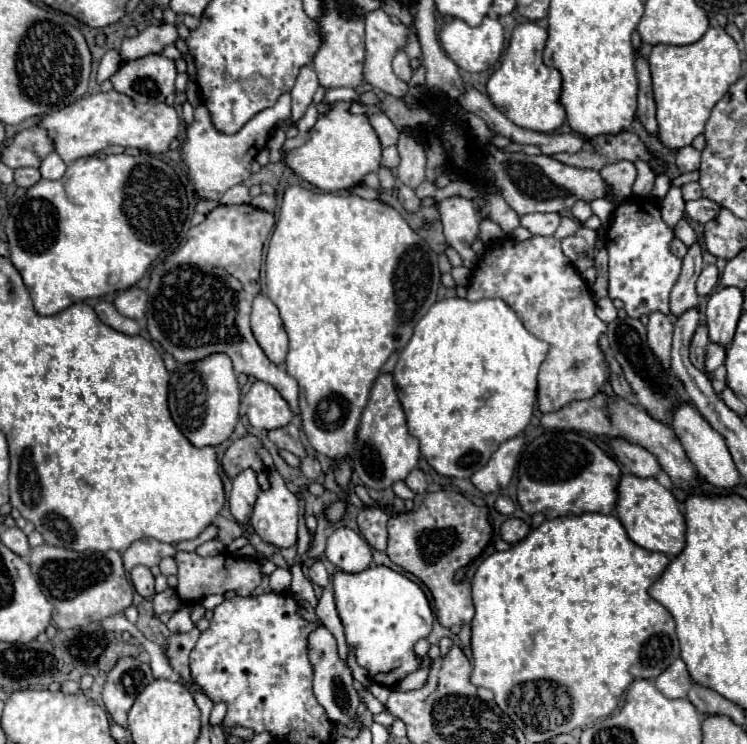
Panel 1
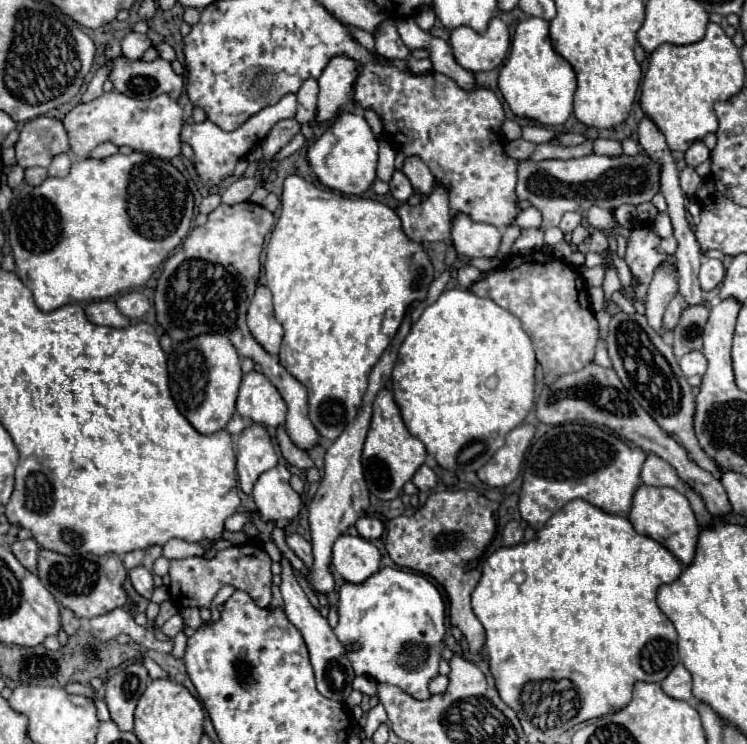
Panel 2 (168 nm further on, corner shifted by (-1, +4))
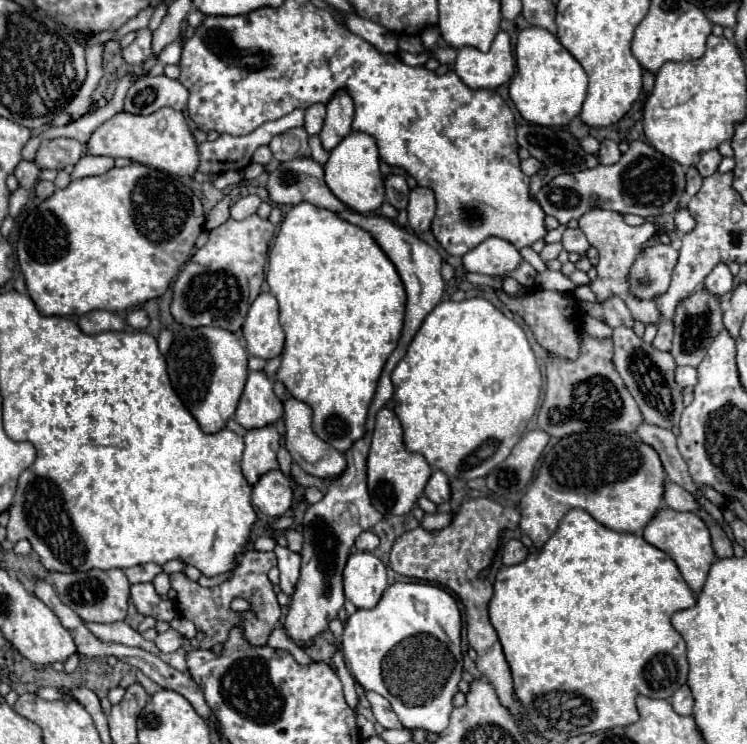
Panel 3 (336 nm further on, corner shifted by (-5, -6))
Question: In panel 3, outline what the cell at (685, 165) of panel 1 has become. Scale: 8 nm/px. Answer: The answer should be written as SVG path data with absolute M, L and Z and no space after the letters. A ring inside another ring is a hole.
M708 150L706 154L702 154L702 158L696 164L696 168L698 168L698 172L702 176L712 176L718 170L720 162L722 162L722 154L718 150Z

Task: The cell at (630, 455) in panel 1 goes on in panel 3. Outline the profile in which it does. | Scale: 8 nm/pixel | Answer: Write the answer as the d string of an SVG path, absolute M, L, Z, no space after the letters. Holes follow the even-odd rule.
M666 484L664 504L678 512L698 512L702 508L702 504L688 490L682 490L682 486L674 484Z

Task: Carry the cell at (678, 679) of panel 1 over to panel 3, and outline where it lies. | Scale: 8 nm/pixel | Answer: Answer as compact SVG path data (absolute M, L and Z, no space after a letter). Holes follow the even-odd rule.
M684 684L678 688L678 692L672 696L672 708L680 714L680 716L690 716L692 714L692 706L694 706L694 698L690 688Z

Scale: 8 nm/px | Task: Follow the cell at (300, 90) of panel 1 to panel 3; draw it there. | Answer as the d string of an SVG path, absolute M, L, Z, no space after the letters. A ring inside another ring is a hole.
M312 104L310 108L306 108L304 130L308 132L308 136L320 134L322 124L324 124L324 116L326 116L326 106L324 104Z

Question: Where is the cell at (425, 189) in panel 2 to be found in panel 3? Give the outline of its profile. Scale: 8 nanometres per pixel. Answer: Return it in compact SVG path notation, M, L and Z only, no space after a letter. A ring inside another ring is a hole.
M422 186L414 188L410 192L410 202L408 202L406 212L408 212L408 222L410 222L412 232L416 232L416 234L428 232L434 212L436 212L434 192L430 188L422 188Z

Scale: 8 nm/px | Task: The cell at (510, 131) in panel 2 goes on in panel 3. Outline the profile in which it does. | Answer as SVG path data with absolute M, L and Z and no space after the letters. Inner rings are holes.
M522 124L522 126L518 126L518 146L526 148L530 152L530 156L542 164L542 170L530 178L530 188L534 194L542 186L546 186L546 182L556 178L558 174L566 174L566 172L576 174L586 168L598 166L598 158L592 154L586 154L580 146L580 140L574 138L566 128L546 128L546 126L538 126L538 124Z

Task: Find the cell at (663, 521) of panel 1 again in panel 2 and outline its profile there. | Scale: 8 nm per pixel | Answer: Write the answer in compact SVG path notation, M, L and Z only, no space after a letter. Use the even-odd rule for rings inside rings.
M640 484L638 490L634 492L628 520L634 524L636 532L642 532L644 536L650 536L652 540L658 540L660 544L664 544L664 548L668 548L684 566L692 562L700 526L698 526L696 516L690 508L690 502L678 490L654 488L648 484Z

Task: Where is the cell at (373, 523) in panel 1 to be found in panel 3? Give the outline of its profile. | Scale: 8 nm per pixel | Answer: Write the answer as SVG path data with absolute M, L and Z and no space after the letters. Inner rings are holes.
M362 532L362 534L356 538L356 550L360 550L360 552L372 552L378 544L380 544L380 540L378 540L378 536L372 534L372 532Z

